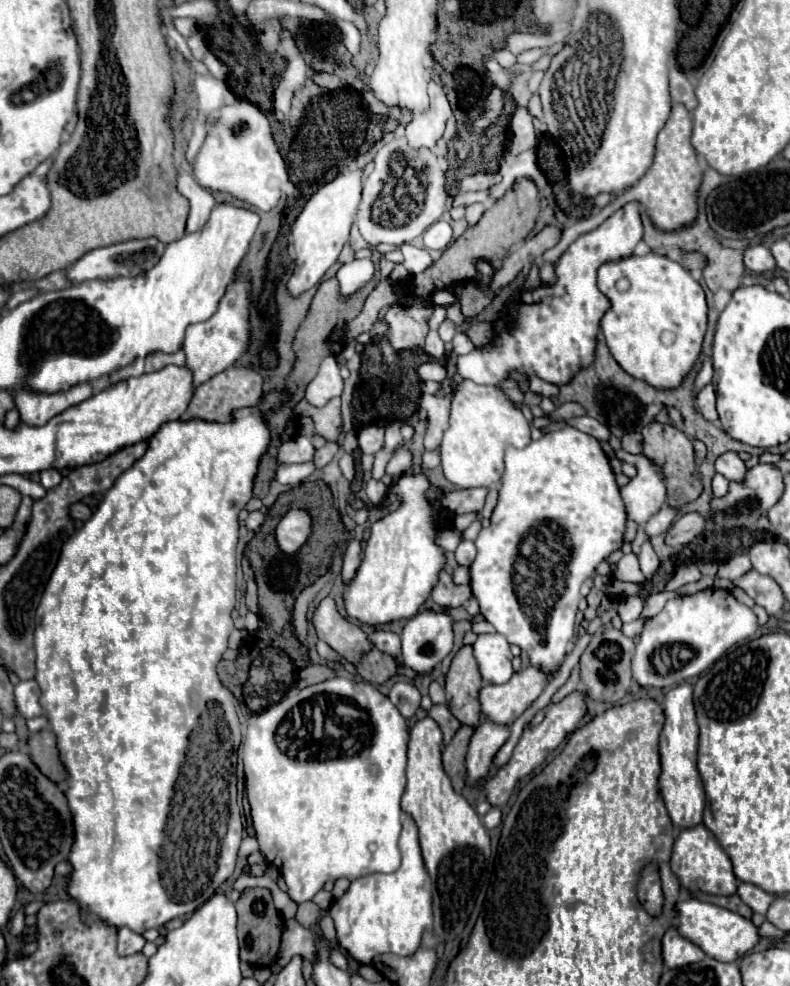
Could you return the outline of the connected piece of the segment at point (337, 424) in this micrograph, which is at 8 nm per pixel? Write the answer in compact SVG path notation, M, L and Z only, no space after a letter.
M334 397L322 409L310 407L308 413L314 419L316 433L326 437L328 441L336 441L342 433L342 413L340 413L340 397Z

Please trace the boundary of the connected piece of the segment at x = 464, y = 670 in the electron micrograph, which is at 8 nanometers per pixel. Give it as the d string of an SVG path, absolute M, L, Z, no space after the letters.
M464 645L452 659L450 671L446 673L446 699L452 715L462 723L476 727L480 721L478 693L482 677L472 655L472 647Z

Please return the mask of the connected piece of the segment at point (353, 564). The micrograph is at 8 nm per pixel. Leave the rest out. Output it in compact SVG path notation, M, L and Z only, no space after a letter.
M352 539L346 547L344 563L342 563L342 581L344 581L344 585L348 585L354 579L354 575L360 567L360 561L362 561L360 555L362 555L362 545L360 545L360 541Z

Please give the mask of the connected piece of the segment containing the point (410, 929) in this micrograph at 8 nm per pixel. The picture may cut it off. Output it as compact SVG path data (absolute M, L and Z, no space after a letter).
M404 815L400 835L402 865L394 873L372 873L354 879L348 891L330 907L330 917L336 925L340 947L366 965L380 953L396 953L410 957L422 943L424 931L432 929L432 883L424 869L424 859L418 843L418 827L412 817Z

